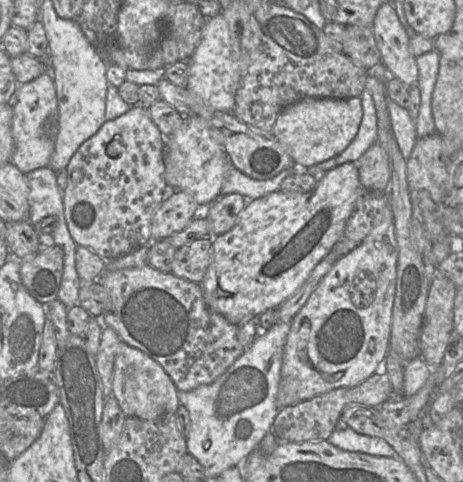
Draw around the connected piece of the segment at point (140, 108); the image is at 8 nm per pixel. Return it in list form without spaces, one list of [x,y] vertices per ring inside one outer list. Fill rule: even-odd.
[[[137,104],[131,106],[123,115],[115,119],[105,121],[96,134],[80,145],[66,167],[68,184],[63,191],[65,220],[70,235],[78,246],[87,247],[102,257],[105,261],[111,261],[151,243],[152,218],[163,200],[167,199],[174,193],[174,189],[168,186],[165,180],[165,143],[166,137],[152,121],[147,106]]]

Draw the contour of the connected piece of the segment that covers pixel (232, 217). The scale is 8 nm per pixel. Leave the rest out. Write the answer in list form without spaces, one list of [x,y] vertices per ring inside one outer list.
[[[240,194],[220,196],[209,205],[207,219],[210,225],[211,237],[216,237],[230,231],[238,221],[245,206],[253,201]]]

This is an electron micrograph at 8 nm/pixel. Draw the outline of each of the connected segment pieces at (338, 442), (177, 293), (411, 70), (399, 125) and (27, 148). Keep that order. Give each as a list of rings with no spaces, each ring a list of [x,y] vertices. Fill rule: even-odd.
[[[352,428],[334,429],[327,441],[348,452],[361,452],[373,456],[396,457],[394,449],[382,438],[357,433]]]
[[[150,265],[115,271],[105,269],[96,281],[106,288],[112,302],[111,309],[102,317],[103,326],[114,329],[123,342],[159,363],[179,391],[191,391],[214,382],[245,351],[238,340],[239,326],[208,306],[199,283],[161,272]]]
[[[392,2],[383,3],[378,8],[371,27],[381,54],[381,62],[386,67],[390,77],[396,77],[407,85],[417,83],[418,67],[416,57],[414,57],[410,51],[410,37],[400,23]]]
[[[386,96],[386,103],[398,147],[403,158],[407,160],[418,139],[415,121],[410,117],[408,109],[399,106],[388,96]]]
[[[49,71],[36,79],[19,84],[12,101],[12,135],[15,148],[11,163],[27,174],[48,166],[58,132],[58,102],[53,77]]]

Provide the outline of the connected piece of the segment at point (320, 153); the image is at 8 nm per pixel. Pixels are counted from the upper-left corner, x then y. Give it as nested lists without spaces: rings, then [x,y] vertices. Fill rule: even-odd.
[[[305,97],[278,114],[272,135],[299,167],[310,167],[343,152],[356,136],[362,120],[360,97],[332,99]]]

